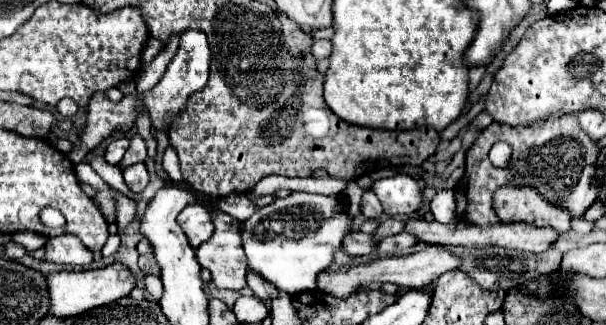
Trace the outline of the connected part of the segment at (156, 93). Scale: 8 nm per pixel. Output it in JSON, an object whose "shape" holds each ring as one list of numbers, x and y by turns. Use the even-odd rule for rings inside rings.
{"shape":[[185,31,181,37,179,51,173,57,173,61,169,63,163,79,151,91,141,95,141,109,147,111,155,129,165,131,165,127,163,127,165,113,171,113,171,117,179,115,185,109,187,99,195,91,201,91,205,87,207,77,209,77,209,61,211,61,211,51,209,51,209,43,207,43,207,37,203,35,203,31]]}

